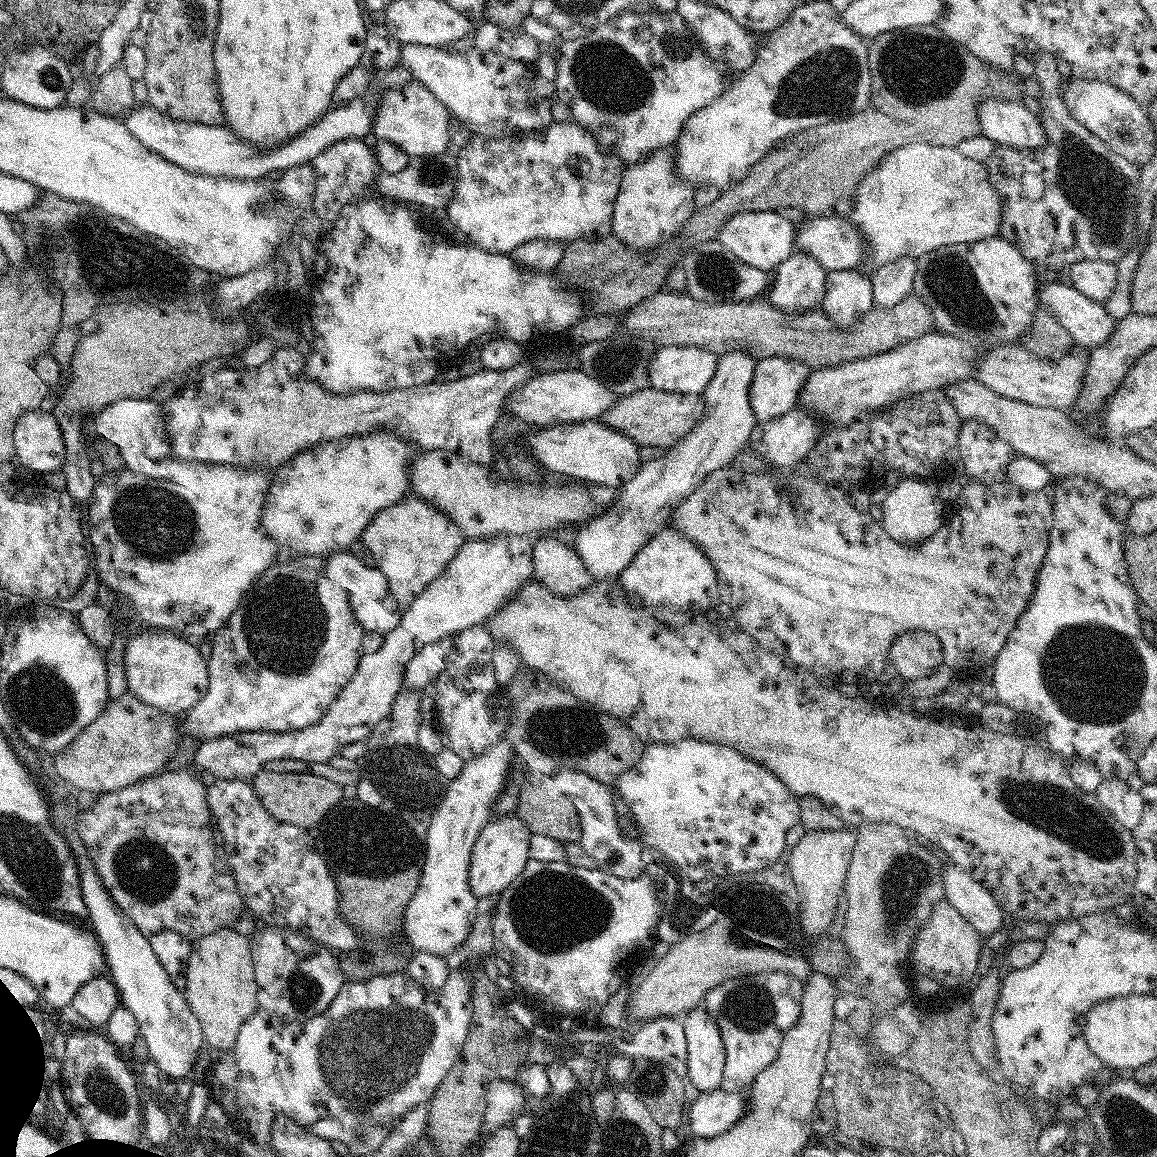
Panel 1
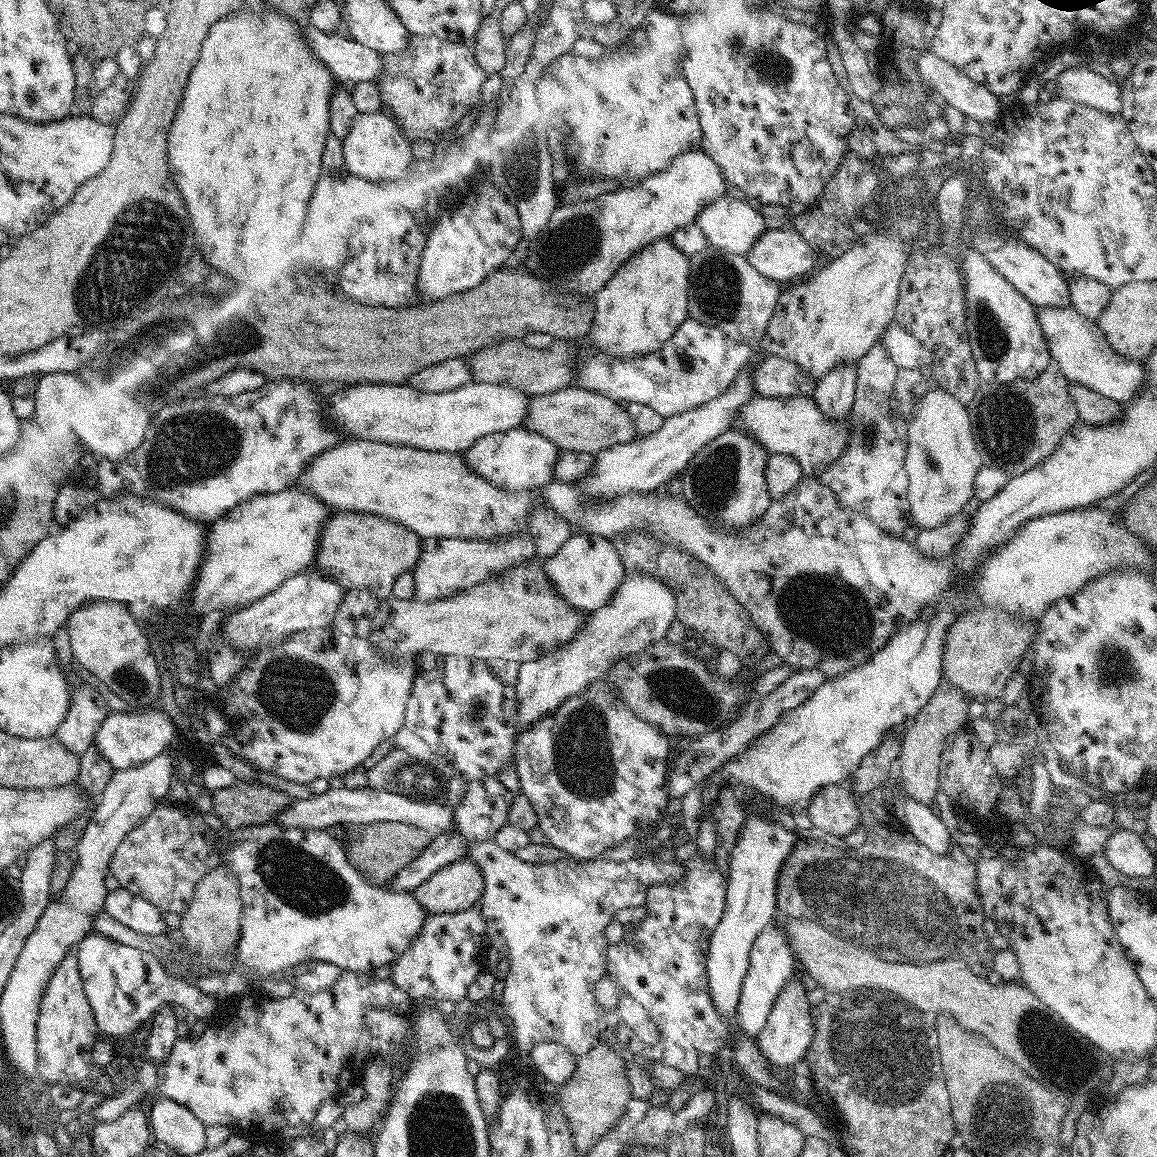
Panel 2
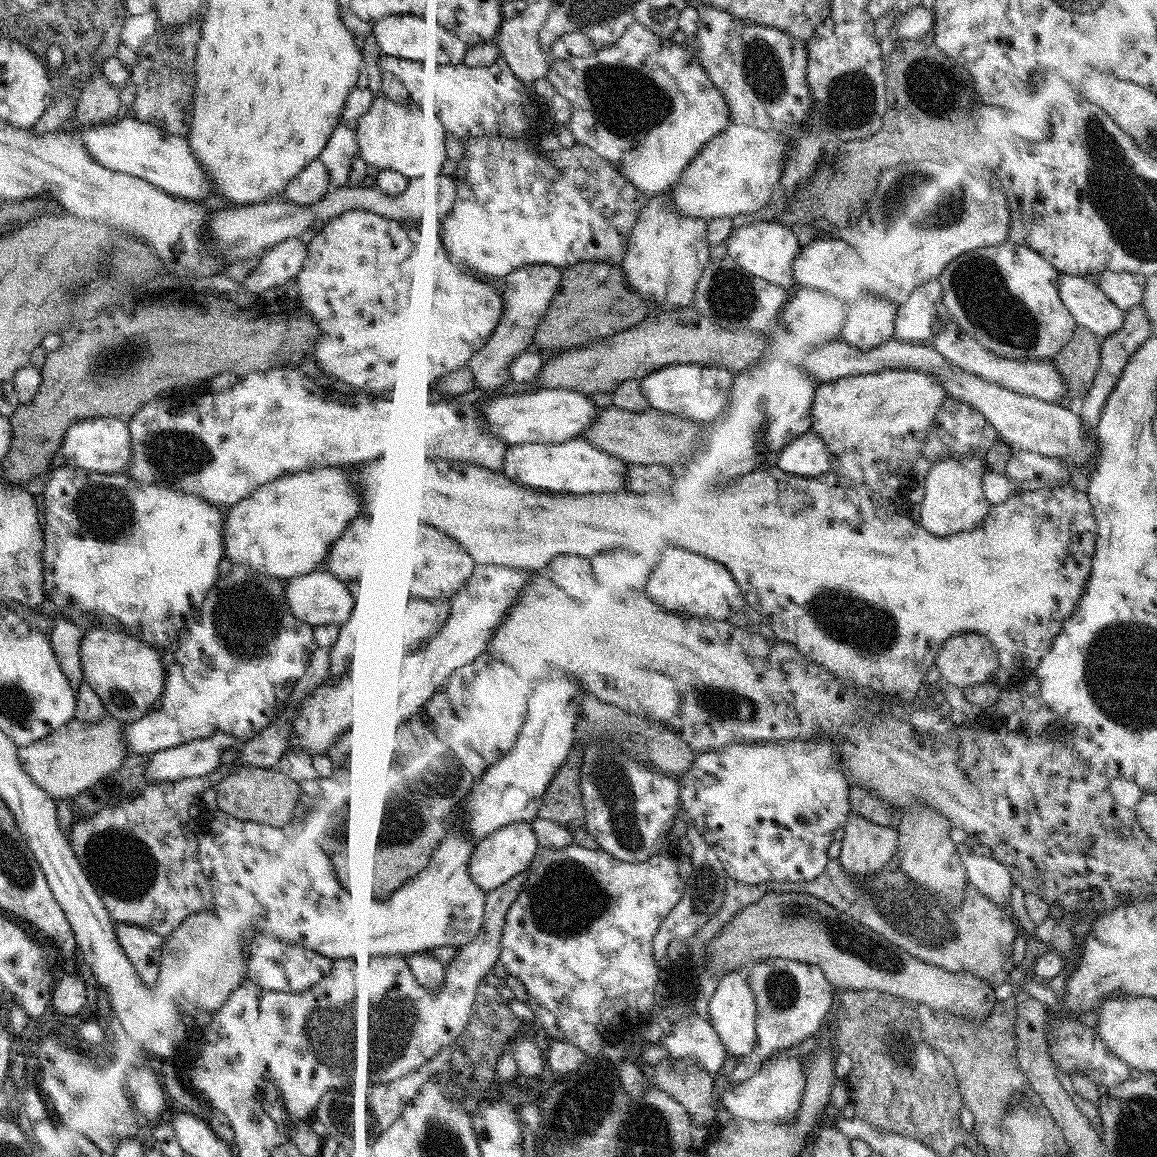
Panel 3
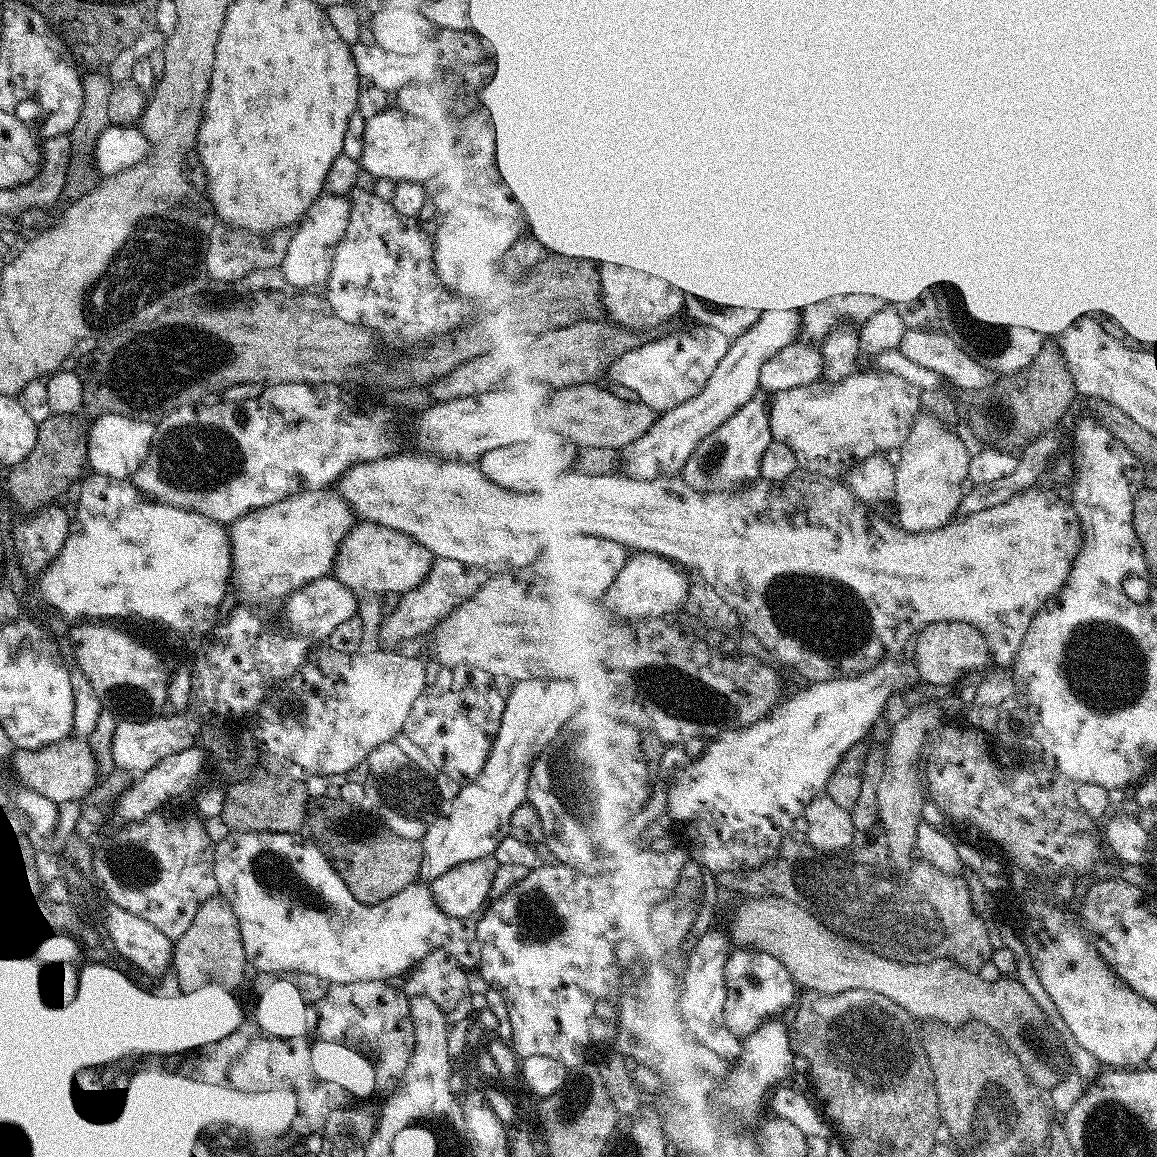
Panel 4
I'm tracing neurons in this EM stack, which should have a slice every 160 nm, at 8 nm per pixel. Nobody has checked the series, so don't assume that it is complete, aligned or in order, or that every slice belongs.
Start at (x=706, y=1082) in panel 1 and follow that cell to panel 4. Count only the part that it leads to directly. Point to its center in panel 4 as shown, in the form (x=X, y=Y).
(x=706, y=993)

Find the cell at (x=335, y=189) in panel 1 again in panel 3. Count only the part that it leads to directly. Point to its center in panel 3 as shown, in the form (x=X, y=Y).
(x=341, y=155)

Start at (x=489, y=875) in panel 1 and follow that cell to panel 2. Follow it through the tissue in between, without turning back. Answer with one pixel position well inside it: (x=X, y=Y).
(x=459, y=887)

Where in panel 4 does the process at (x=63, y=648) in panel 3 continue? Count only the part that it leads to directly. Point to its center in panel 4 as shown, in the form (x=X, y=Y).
(x=89, y=706)

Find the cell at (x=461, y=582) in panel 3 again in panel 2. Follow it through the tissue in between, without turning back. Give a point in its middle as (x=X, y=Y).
(x=364, y=552)

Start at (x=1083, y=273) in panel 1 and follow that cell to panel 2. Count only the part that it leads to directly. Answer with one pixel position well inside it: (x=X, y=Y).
(x=1090, y=297)

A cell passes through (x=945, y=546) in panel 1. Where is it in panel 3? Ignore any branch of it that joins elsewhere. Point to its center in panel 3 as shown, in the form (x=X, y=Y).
(x=832, y=568)

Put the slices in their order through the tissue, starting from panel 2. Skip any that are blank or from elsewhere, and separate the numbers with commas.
2, 4, 3, 1

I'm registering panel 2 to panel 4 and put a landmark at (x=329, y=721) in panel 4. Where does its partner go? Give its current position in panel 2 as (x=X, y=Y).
(x=335, y=707)

